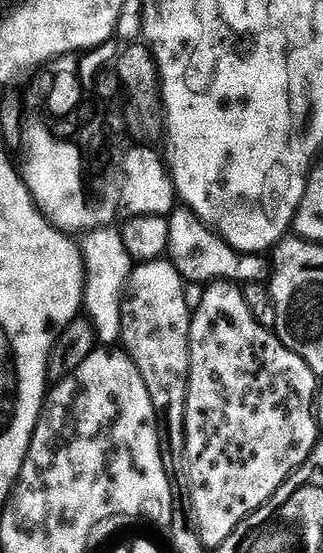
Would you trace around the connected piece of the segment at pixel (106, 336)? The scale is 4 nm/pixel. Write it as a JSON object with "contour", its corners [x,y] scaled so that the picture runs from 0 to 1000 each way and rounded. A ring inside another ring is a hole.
{"contour":[[[347,409],[294,410],[260,420],[248,434],[251,472],[263,477],[263,537],[257,562],[288,582],[288,599],[300,604],[303,622],[362,624],[375,620],[375,544],[399,497],[418,481],[418,470],[393,458],[381,443],[372,416]]]}

